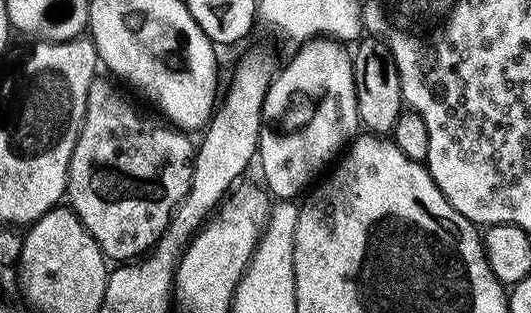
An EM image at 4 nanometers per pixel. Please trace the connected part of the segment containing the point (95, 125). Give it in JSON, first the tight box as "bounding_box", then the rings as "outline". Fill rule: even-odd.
{"bounding_box":[66,77,196,256],"outline":[[[95,77],[94,83],[88,88],[88,104],[80,136],[76,140],[76,148],[72,148],[72,160],[68,164],[66,198],[70,209],[84,224],[86,231],[97,240],[103,254],[138,256],[147,249],[146,230],[152,229],[157,222],[169,222],[174,209],[189,192],[196,146],[193,141],[190,143],[191,135],[177,126],[169,125],[157,117],[142,118],[141,112],[113,86],[115,83],[109,77],[102,77]]]}

